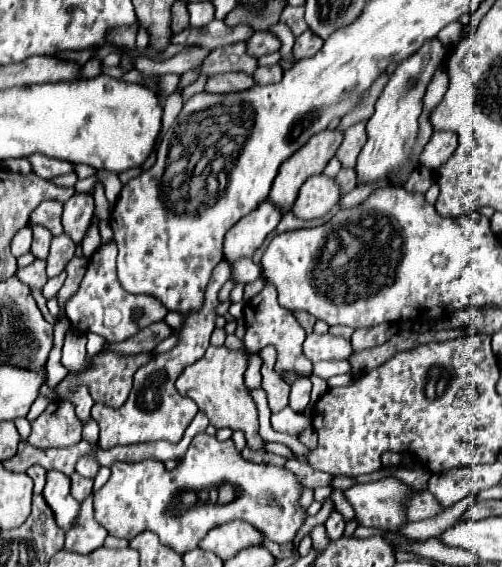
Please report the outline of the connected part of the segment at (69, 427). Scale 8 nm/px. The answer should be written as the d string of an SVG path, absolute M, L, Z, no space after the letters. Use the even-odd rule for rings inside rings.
M68 400L50 402L48 408L32 422L28 442L36 448L62 448L82 440L82 422L74 414L74 404Z

